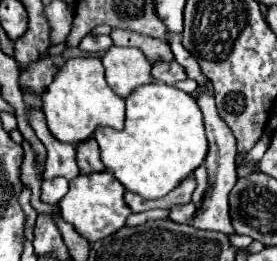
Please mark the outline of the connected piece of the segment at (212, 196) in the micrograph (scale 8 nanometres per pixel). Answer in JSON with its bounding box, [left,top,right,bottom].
[190,92,238,234]

